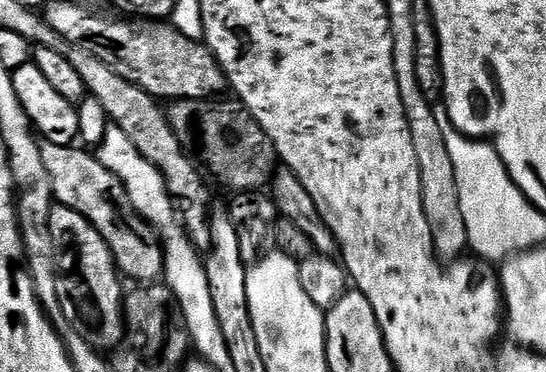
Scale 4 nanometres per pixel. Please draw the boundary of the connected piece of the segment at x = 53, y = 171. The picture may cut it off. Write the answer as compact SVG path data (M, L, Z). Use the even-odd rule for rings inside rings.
M41 142L40 148L42 161L50 173L55 202L82 213L82 217L86 217L86 221L90 221L98 229L98 233L102 233L116 262L117 272L124 277L129 275L136 279L132 281L140 285L159 280L164 273L164 245L160 242L156 229L137 215L122 181L118 181L118 177L114 177L110 169L103 167L95 154L79 146L63 147Z

